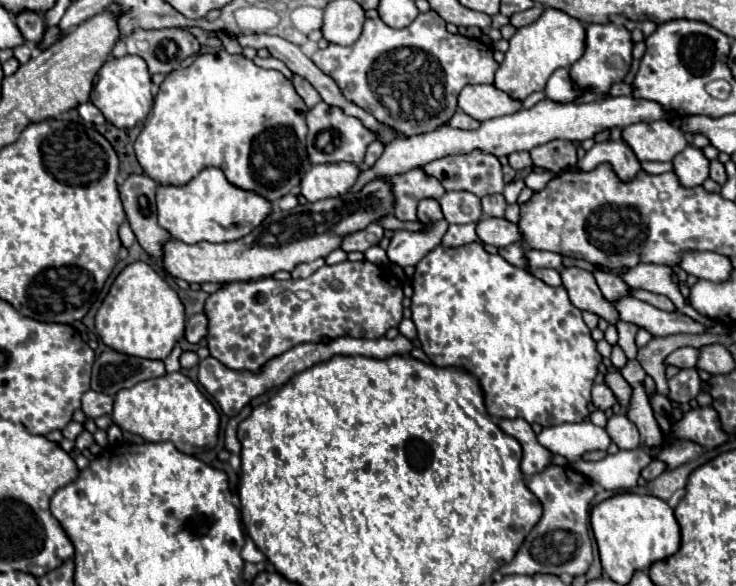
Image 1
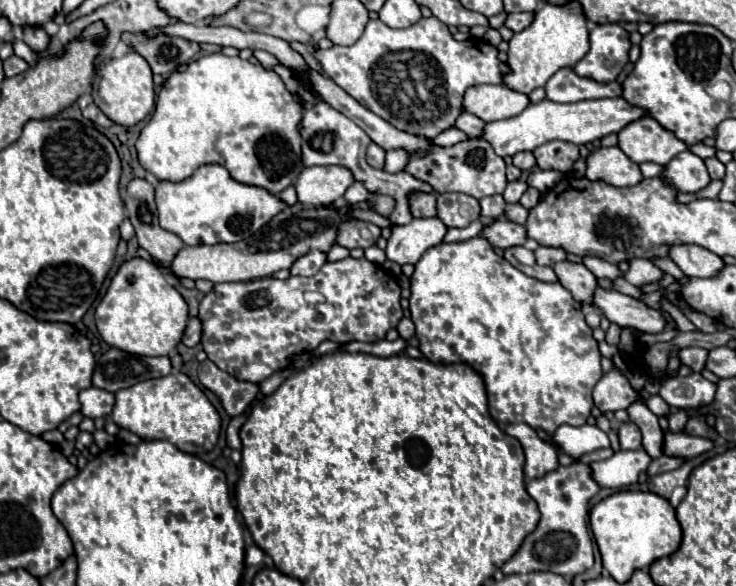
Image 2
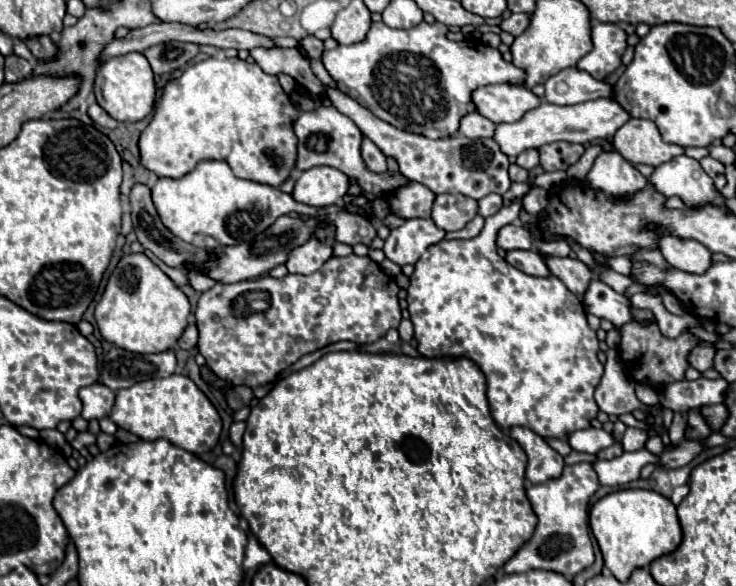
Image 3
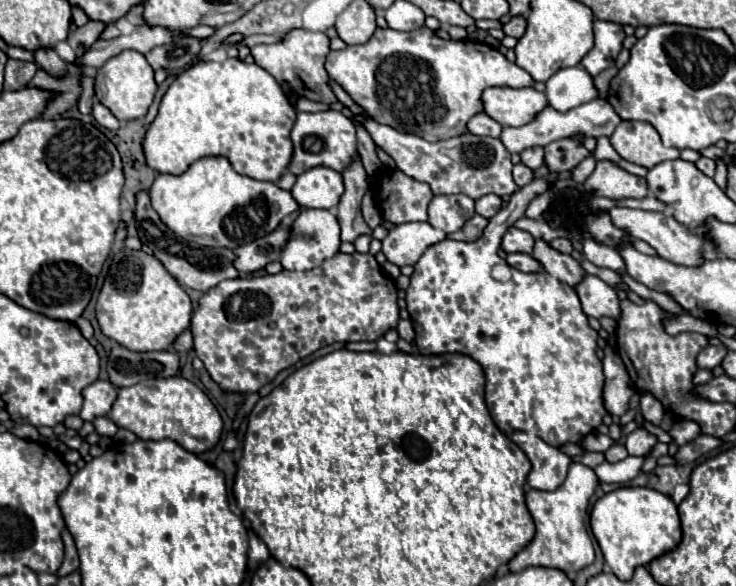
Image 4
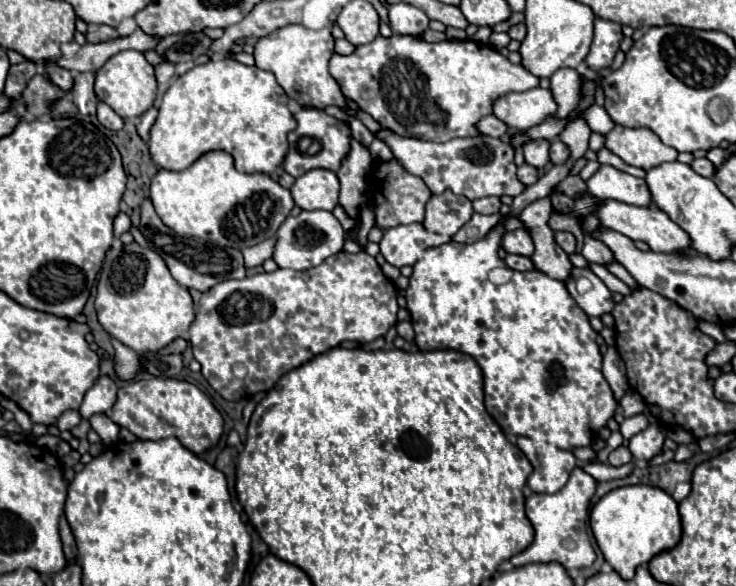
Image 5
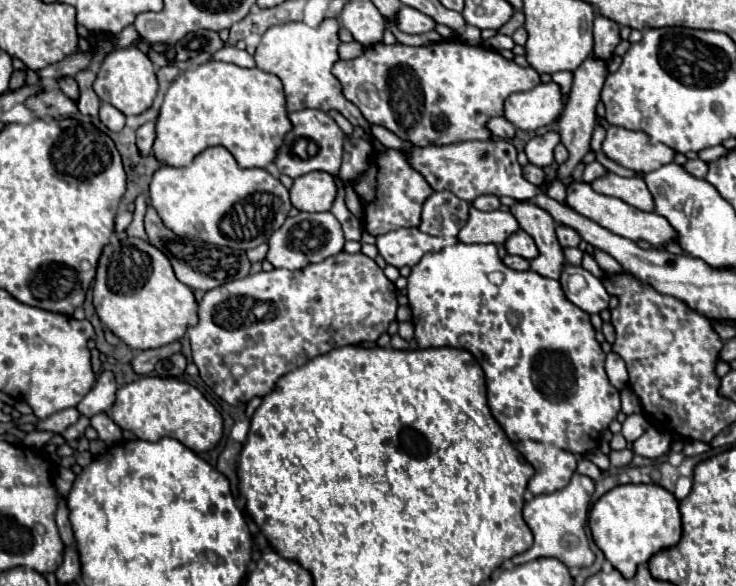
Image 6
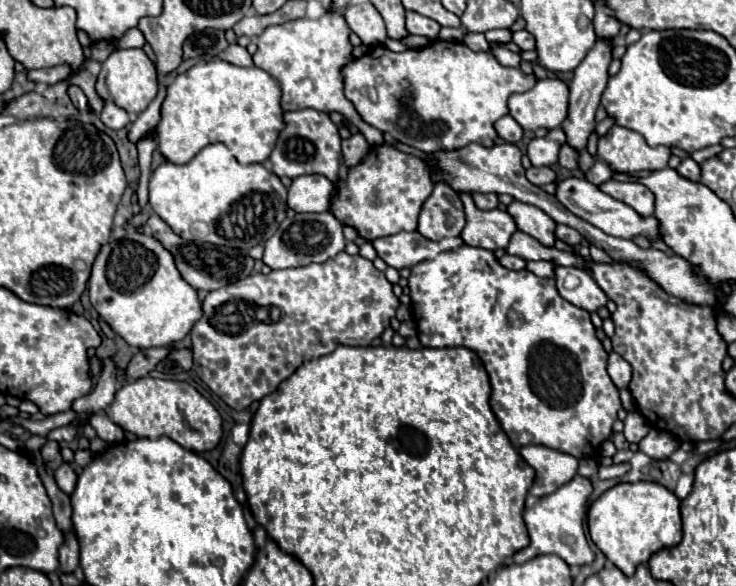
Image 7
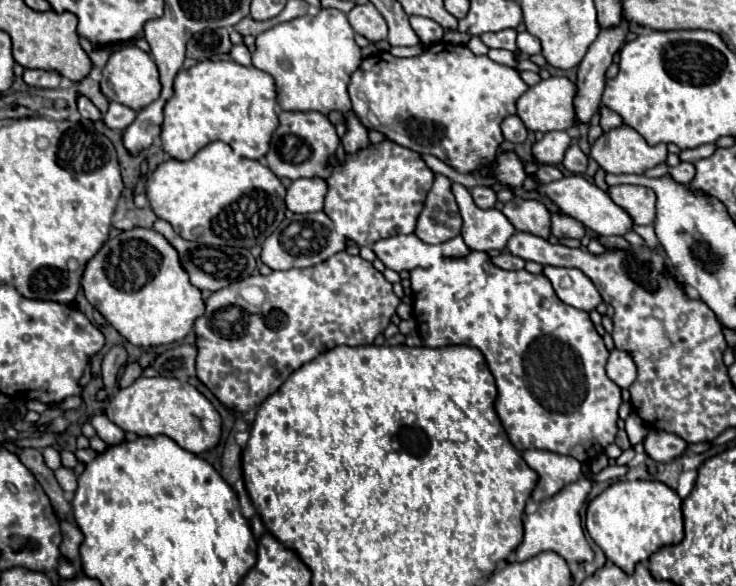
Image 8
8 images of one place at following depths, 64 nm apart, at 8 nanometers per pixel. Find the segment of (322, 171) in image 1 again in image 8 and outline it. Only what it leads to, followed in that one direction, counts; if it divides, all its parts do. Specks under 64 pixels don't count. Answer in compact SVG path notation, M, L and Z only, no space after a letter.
M298 178L290 184L286 206L290 212L308 214L320 212L326 196L326 182L322 178Z

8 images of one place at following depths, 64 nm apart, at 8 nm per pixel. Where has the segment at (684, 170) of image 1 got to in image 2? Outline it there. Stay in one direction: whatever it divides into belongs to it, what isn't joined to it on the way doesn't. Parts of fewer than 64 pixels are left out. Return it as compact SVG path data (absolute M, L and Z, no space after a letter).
M682 152L680 156L672 158L666 166L664 172L660 174L660 180L664 184L670 184L676 188L676 192L700 192L710 184L710 176L706 172L704 160L694 156L692 152Z

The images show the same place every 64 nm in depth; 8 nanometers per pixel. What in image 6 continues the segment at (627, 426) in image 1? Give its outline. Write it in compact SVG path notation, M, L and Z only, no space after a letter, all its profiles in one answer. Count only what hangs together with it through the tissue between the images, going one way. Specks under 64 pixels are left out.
M652 426L634 442L632 450L646 458L660 458L670 452L670 446L672 446L672 436L668 432L660 432Z

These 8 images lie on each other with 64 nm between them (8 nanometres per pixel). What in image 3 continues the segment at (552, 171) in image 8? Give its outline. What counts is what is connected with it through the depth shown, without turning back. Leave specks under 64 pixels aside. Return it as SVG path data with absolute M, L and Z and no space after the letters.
M512 164L512 166L510 166L510 180L512 180L512 182L524 182L524 184L530 184L528 170L526 170L526 168L520 168L518 164Z

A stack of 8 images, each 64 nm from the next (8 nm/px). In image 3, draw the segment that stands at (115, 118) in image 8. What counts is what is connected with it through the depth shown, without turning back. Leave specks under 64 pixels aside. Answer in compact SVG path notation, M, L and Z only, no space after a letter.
M92 104L92 106L88 108L88 114L90 114L90 118L92 118L96 124L100 124L100 126L104 126L104 128L116 128L116 126L118 126L118 122L112 120L112 116L108 116L108 112L104 112L98 104Z

